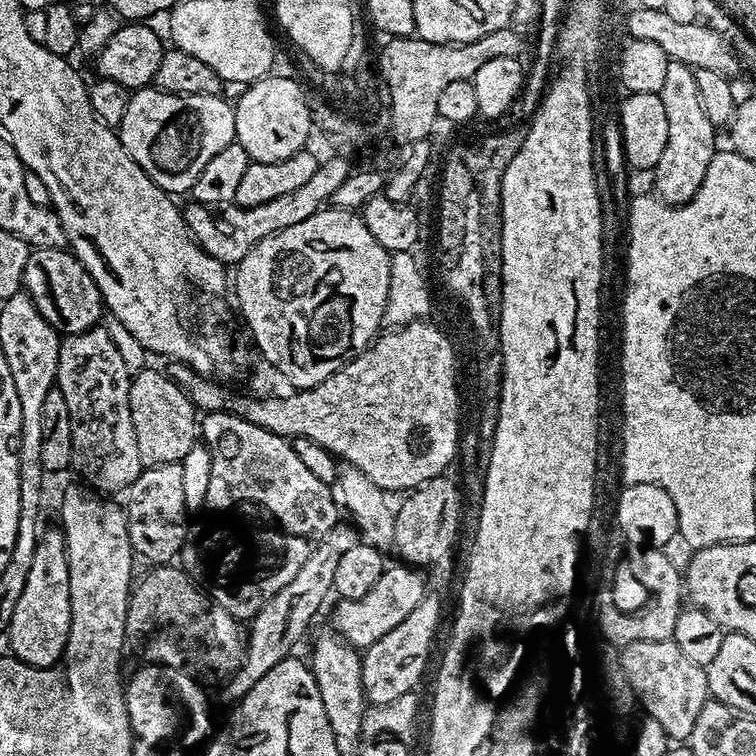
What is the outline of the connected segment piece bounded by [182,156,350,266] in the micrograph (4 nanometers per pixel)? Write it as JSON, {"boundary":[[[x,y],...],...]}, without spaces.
{"boundary":[[[336,156],[333,160],[326,161],[325,164],[323,161],[316,168],[310,182],[298,186],[298,190],[290,190],[290,194],[278,194],[278,198],[274,198],[270,202],[262,202],[262,206],[250,206],[249,208],[220,206],[213,211],[207,204],[188,202],[188,205],[183,205],[182,208],[184,221],[189,234],[195,238],[202,250],[206,250],[206,254],[214,257],[219,264],[235,266],[242,258],[246,258],[246,254],[250,254],[250,250],[254,250],[254,246],[258,246],[258,242],[262,242],[262,238],[270,238],[270,234],[278,234],[282,230],[286,230],[286,226],[295,226],[298,222],[306,222],[306,218],[310,218],[315,212],[325,207],[334,194],[334,190],[338,190],[338,186],[342,186],[342,182],[346,182],[349,174],[350,167],[348,168],[347,162],[342,157]]]}

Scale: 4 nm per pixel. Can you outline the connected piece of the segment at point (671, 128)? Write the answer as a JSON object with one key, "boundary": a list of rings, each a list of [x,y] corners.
{"boundary":[[[669,60],[666,78],[662,81],[662,90],[659,93],[662,106],[666,106],[666,146],[654,169],[654,192],[666,204],[687,204],[702,186],[702,178],[706,178],[706,166],[710,166],[713,154],[718,151],[718,128],[713,117],[702,106],[696,69],[692,65]]]}

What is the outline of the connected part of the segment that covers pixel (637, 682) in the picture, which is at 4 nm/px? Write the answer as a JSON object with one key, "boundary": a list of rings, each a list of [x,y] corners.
{"boundary":[[[670,638],[667,640],[639,640],[633,644],[625,644],[619,649],[620,668],[624,671],[624,677],[628,679],[628,685],[632,688],[633,697],[644,707],[643,711],[668,735],[669,741],[684,742],[689,739],[694,730],[698,714],[701,713],[703,704],[708,701],[708,673],[698,667],[690,658],[678,650],[678,646]]]}

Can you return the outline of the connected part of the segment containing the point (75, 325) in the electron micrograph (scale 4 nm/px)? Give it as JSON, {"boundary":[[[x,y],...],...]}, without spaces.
{"boundary":[[[32,248],[26,260],[23,282],[23,289],[34,301],[39,313],[61,335],[80,335],[101,321],[99,318],[104,313],[104,305],[100,288],[71,251],[63,248]]]}

